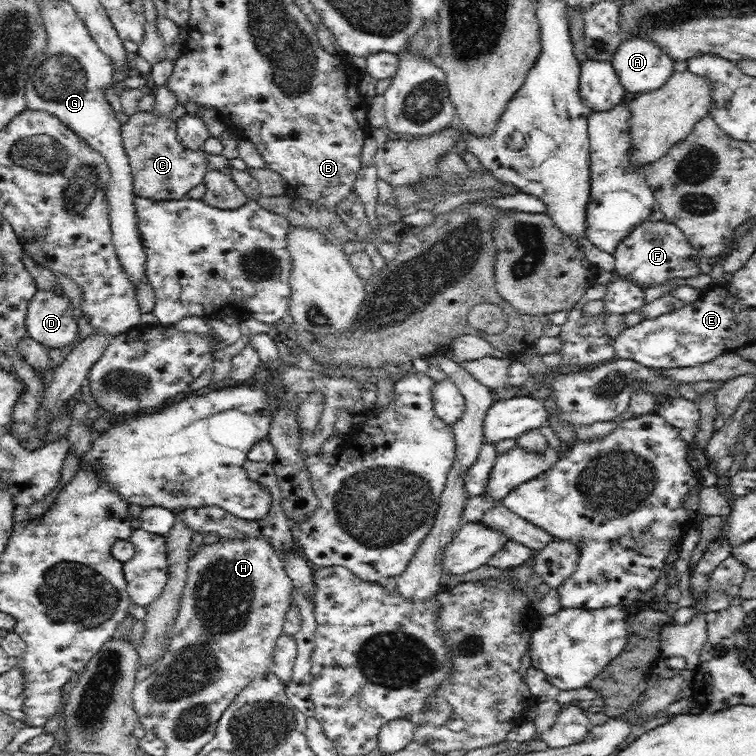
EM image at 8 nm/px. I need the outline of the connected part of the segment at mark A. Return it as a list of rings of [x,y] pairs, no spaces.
[[[642,36],[625,37],[612,54],[611,64],[615,69],[619,82],[625,90],[635,94],[652,92],[653,89],[660,88],[668,78],[672,76],[675,60],[668,56],[666,49],[658,45],[654,40],[648,40]]]

